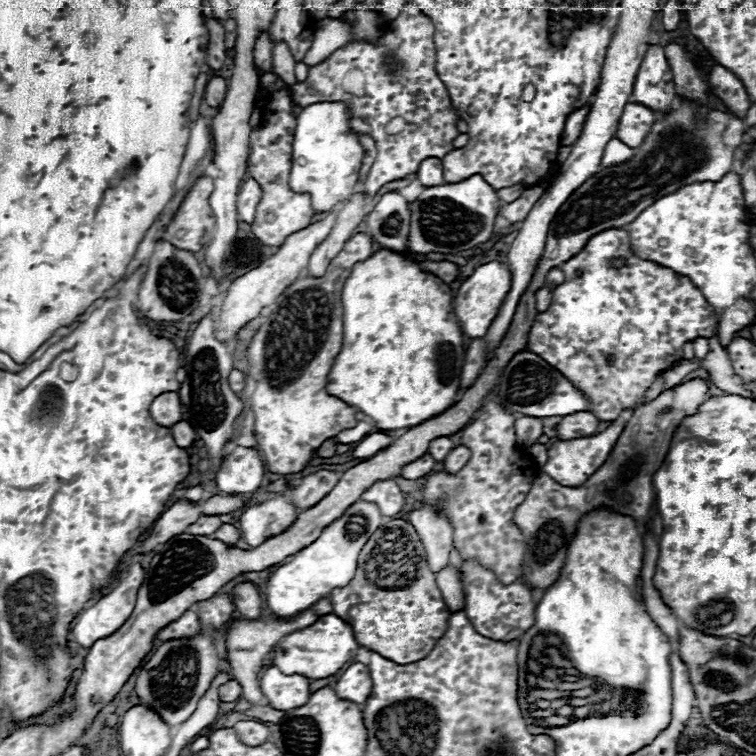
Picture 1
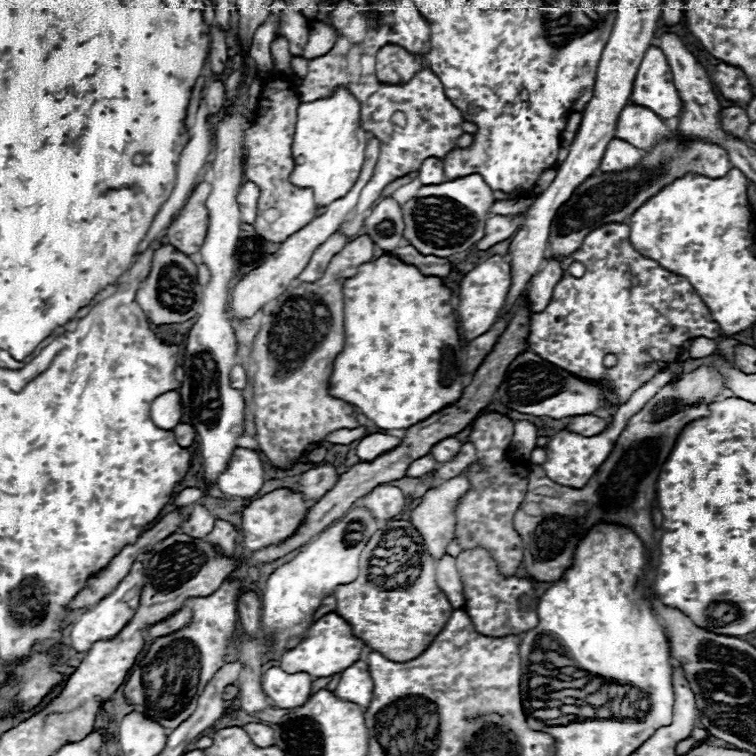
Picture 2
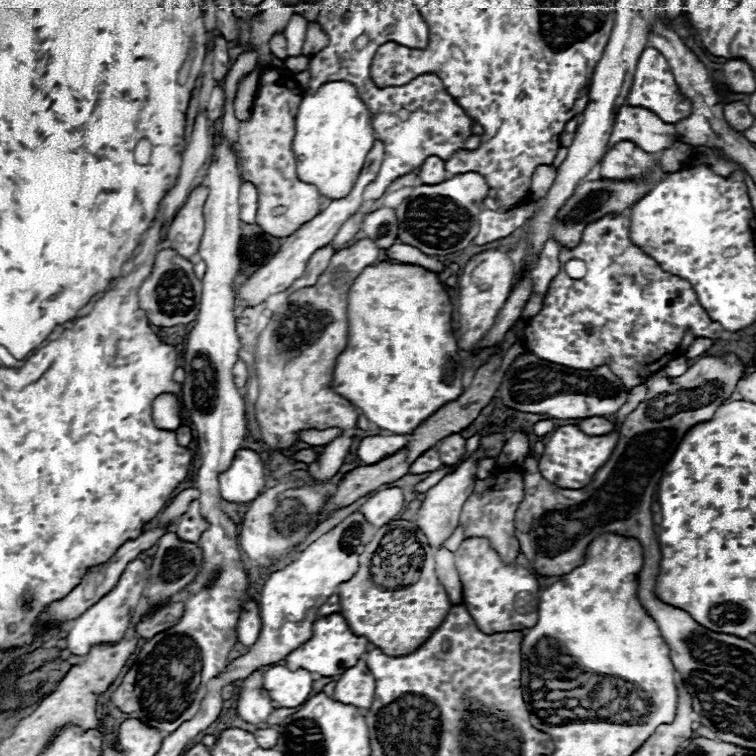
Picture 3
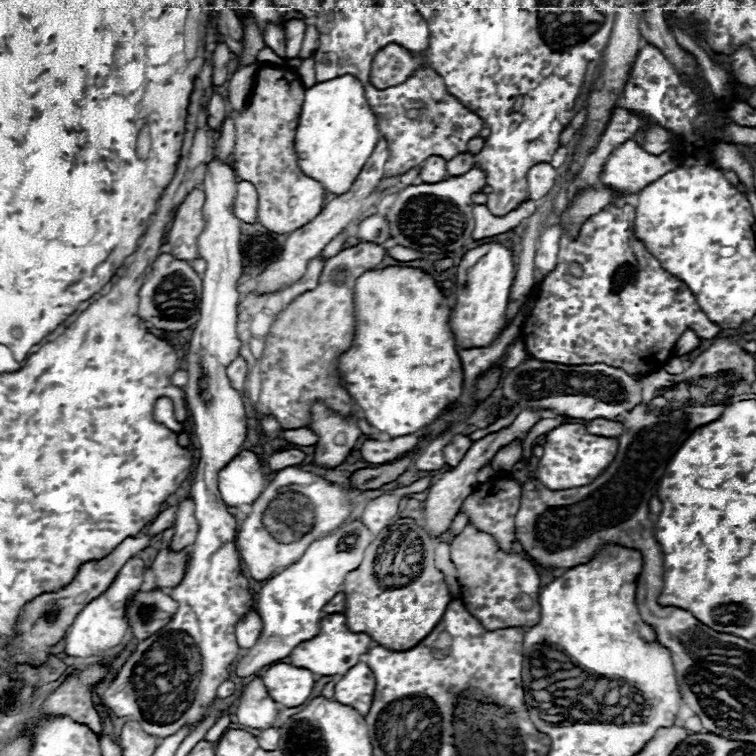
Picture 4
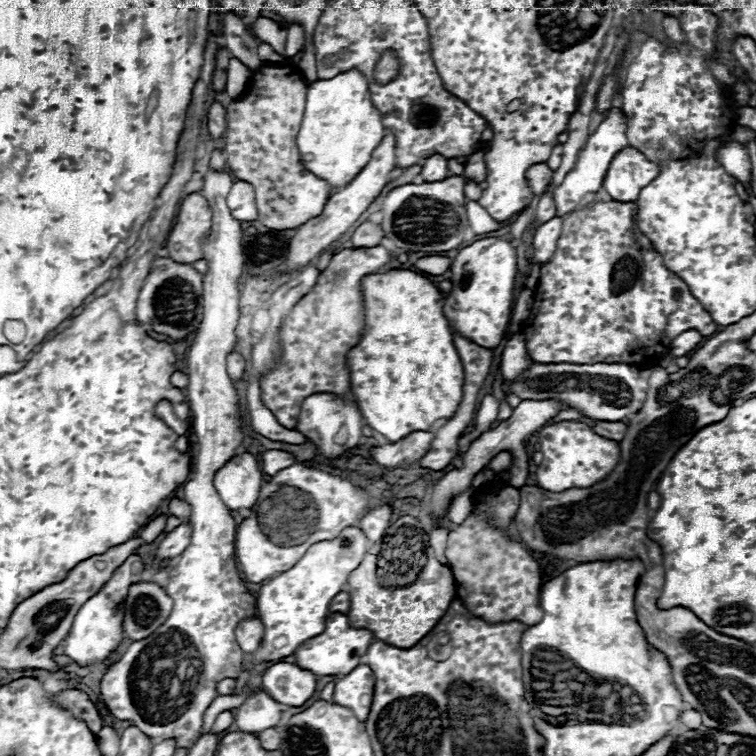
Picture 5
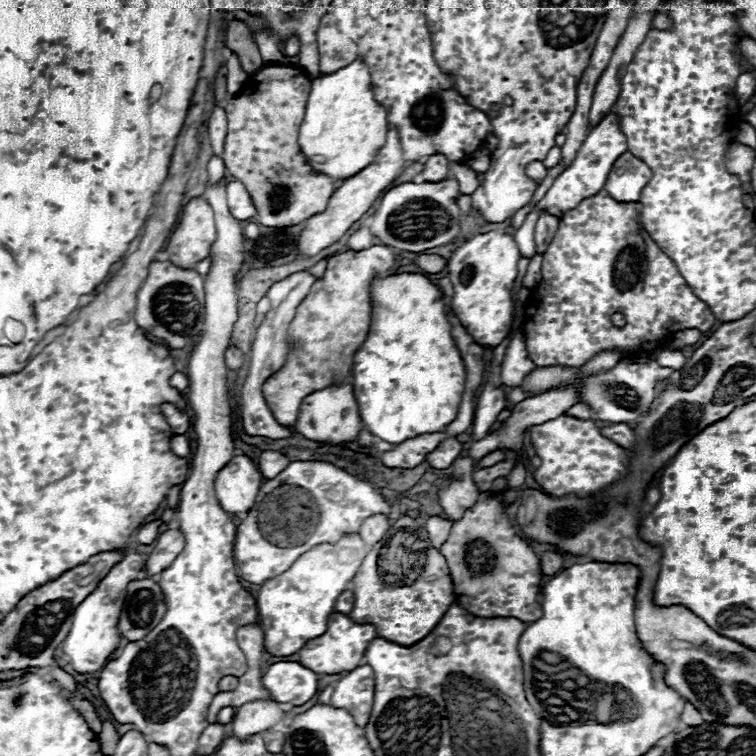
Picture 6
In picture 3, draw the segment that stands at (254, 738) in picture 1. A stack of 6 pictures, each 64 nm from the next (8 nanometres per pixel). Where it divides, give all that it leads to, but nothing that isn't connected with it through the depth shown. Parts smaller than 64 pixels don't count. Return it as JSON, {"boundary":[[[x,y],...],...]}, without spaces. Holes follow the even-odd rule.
{"boundary":[[[260,728],[254,732],[254,738],[262,748],[274,748],[278,742],[278,732],[274,728]]]}

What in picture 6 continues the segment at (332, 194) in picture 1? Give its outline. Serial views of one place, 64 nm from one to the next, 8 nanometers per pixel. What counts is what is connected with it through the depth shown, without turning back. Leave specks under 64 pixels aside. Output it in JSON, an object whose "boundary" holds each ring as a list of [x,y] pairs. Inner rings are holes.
{"boundary":[[[356,58],[332,74],[312,80],[306,114],[300,124],[298,144],[306,160],[310,160],[318,172],[328,174],[334,180],[346,180],[354,176],[354,172],[360,172],[374,162],[378,150],[386,142],[386,132],[386,108],[374,100],[370,68],[362,58]]]}

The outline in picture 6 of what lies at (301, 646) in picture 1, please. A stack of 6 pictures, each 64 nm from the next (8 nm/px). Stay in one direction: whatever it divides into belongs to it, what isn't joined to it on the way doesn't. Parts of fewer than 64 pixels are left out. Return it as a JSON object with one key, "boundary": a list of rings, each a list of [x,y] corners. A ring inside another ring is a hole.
{"boundary":[[[334,612],[330,614],[330,628],[322,636],[308,640],[300,648],[298,652],[300,664],[304,668],[310,668],[316,674],[338,674],[338,672],[354,670],[360,664],[360,658],[364,656],[366,648],[374,638],[376,638],[376,628],[372,624],[356,624],[350,620],[350,616]]]}

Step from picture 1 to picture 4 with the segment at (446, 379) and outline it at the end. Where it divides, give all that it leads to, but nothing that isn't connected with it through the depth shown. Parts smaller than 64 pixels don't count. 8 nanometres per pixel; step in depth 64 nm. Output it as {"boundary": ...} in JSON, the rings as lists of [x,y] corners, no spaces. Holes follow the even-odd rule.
{"boundary":[[[388,266],[364,272],[354,286],[358,328],[352,348],[340,356],[340,374],[346,390],[364,414],[364,420],[386,432],[390,438],[420,432],[430,426],[444,410],[456,406],[462,396],[462,362],[458,358],[450,328],[448,302],[430,274],[420,268]]]}

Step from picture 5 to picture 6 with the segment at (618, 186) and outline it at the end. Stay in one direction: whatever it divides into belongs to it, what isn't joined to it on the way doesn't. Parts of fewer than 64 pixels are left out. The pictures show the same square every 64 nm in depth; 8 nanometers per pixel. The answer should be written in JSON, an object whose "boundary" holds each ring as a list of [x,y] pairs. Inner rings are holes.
{"boundary":[[[624,152],[614,162],[604,190],[618,202],[638,202],[642,188],[648,184],[650,176],[652,172],[642,160],[638,160],[630,152]]]}

